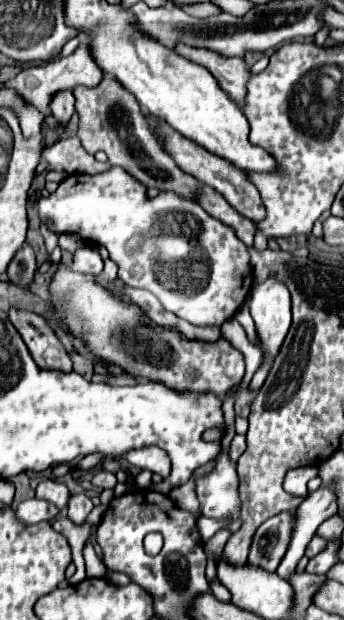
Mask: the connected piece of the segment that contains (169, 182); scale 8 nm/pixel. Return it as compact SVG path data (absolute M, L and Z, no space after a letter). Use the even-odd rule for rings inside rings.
M104 77L98 87L92 89L74 89L76 97L76 113L80 115L78 125L78 137L82 141L82 147L94 155L96 151L104 151L108 155L110 165L120 165L130 175L138 177L148 187L160 187L162 191L174 191L182 197L196 199L200 181L196 181L192 175L184 173L178 165L174 165L172 157L168 157L158 141L148 131L148 123L144 113L140 111L138 101L128 93L120 83L116 83L110 77Z

